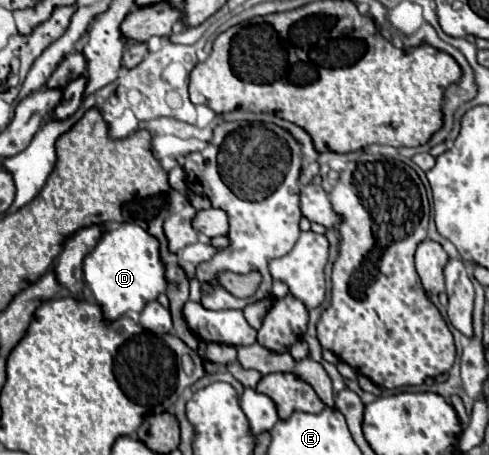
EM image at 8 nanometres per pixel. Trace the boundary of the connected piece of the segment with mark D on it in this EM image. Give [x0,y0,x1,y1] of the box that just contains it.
[84,223,166,319]

